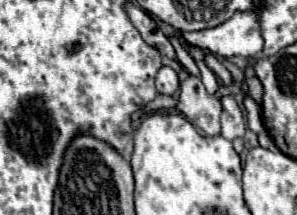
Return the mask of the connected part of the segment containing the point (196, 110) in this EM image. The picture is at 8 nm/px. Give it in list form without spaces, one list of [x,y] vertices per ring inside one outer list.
[[[188,77],[180,83],[178,111],[206,135],[220,135],[220,97],[208,95],[198,77]]]

